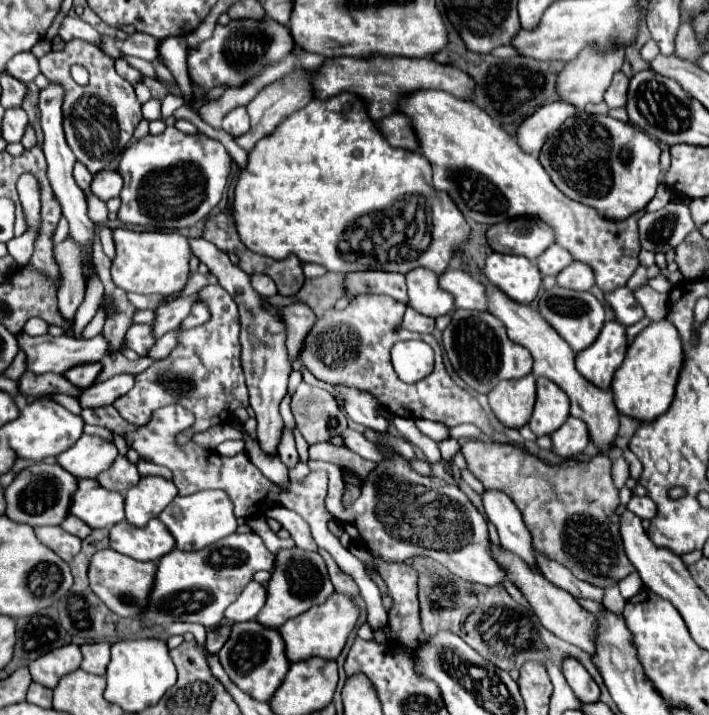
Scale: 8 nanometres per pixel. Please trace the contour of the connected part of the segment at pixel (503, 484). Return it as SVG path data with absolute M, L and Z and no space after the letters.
M466 440L462 454L468 470L484 488L504 492L518 506L532 534L532 546L566 564L576 578L594 586L610 586L634 572L618 536L620 518L614 514L614 508L620 504L620 498L610 478L608 456L598 454L588 462L568 460L562 466L550 466L532 454L518 452L518 448L488 444L484 440Z

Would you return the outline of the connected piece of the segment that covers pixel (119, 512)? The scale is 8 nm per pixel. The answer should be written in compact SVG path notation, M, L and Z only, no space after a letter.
M80 480L70 512L90 528L112 528L124 520L124 498L122 494L100 486L98 480Z

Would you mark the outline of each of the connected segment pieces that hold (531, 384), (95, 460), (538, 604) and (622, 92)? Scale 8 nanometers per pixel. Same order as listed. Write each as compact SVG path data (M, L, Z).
M526 374L516 380L502 380L490 394L490 408L508 428L520 428L530 420L536 402L536 378Z
M82 434L76 444L58 456L58 464L76 478L96 478L114 464L116 456L118 450L114 442Z
M490 544L490 556L498 562L498 566L504 570L506 578L522 592L522 596L528 600L528 604L532 606L534 614L538 616L538 620L542 622L544 628L548 628L552 634L556 634L558 638L586 650L588 654L594 652L594 618L590 616L588 610L584 610L582 606L578 606L578 602L566 594L562 588L554 586L550 580L546 580L536 568L528 566L520 556L516 556L514 552L502 548L502 546L494 546Z
M616 72L608 90L604 92L604 102L610 108L620 108L626 104L626 90L628 90L628 78L624 76L624 72Z

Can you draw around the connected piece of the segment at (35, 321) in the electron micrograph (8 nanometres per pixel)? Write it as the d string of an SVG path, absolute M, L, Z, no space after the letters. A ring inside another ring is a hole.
M32 318L32 322L28 320L28 324L24 326L24 332L30 336L40 336L48 332L48 324L42 318Z

